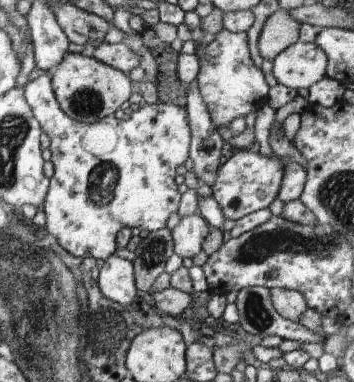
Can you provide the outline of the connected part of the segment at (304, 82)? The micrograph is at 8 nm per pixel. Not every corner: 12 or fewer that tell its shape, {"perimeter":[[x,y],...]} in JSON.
{"perimeter":[[296,41],[272,62],[278,83],[310,88],[328,76],[315,41]]}

